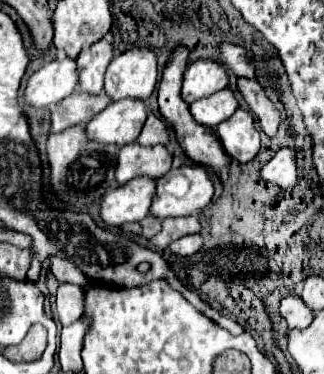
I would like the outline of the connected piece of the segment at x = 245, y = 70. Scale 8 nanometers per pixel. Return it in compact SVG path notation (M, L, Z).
M221 44L221 54L225 66L233 70L239 78L255 78L253 56L245 48L235 44Z

